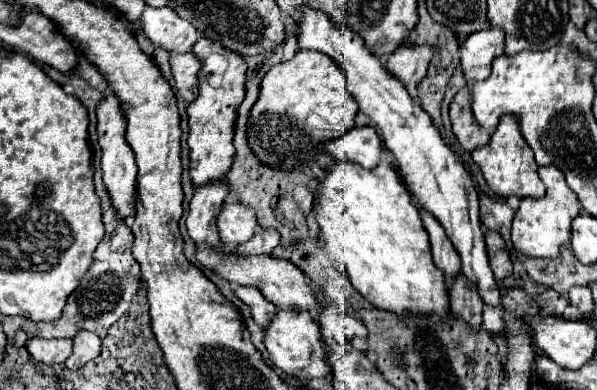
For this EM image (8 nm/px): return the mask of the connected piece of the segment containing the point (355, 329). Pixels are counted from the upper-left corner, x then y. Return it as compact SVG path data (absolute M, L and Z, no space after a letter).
M346 316L346 326L344 326L344 336L348 338L348 340L354 340L356 336L366 336L368 334L368 330L366 330L366 326L360 322L360 320L354 320L354 318L350 318L350 316Z

